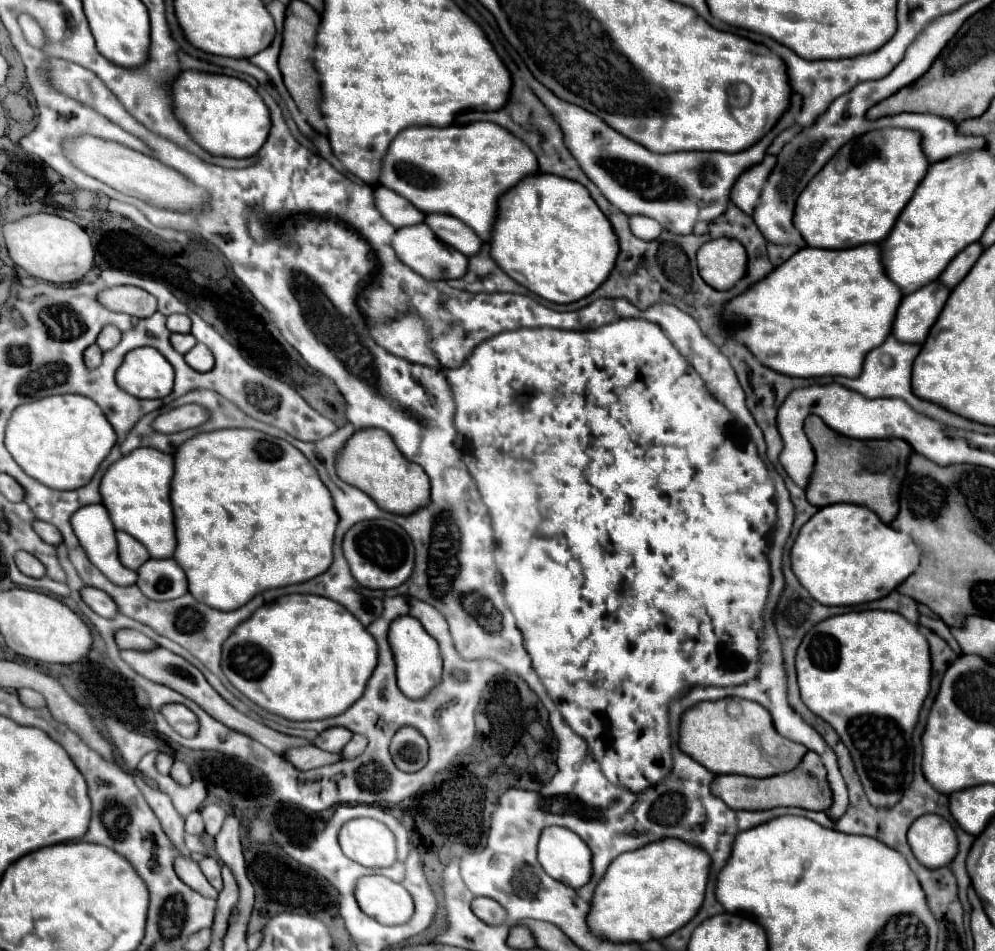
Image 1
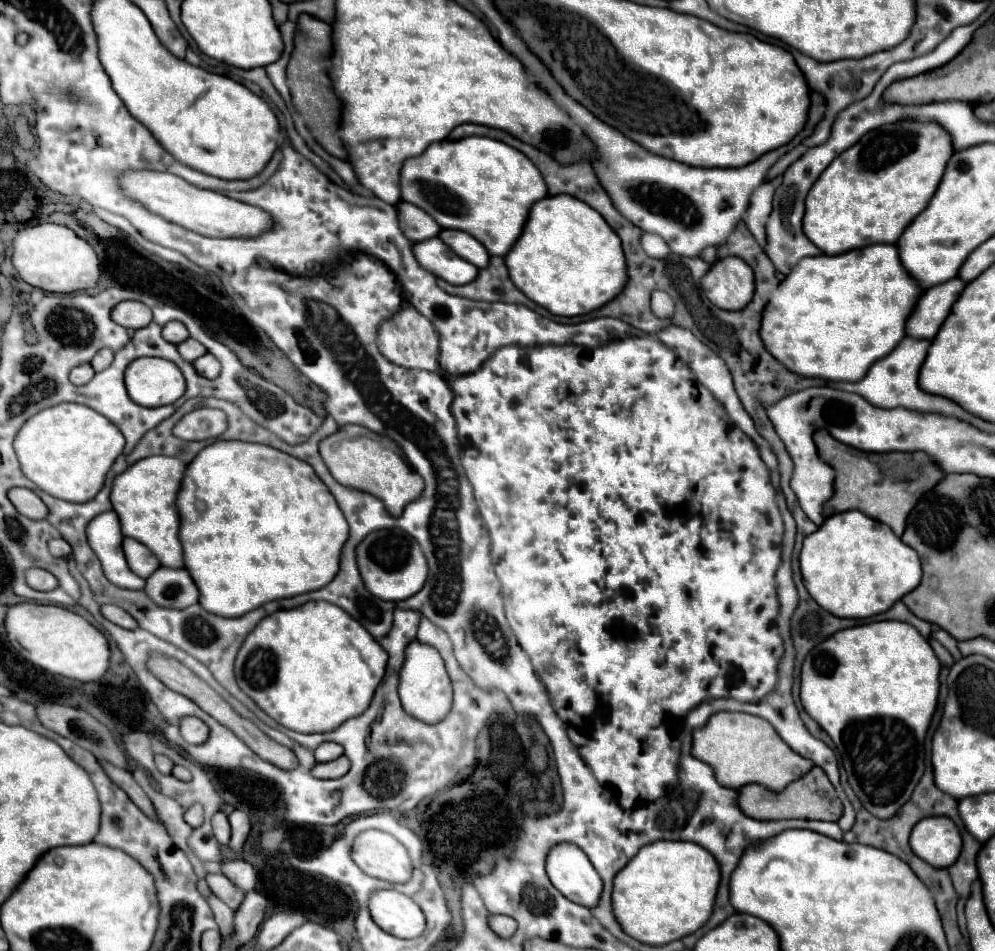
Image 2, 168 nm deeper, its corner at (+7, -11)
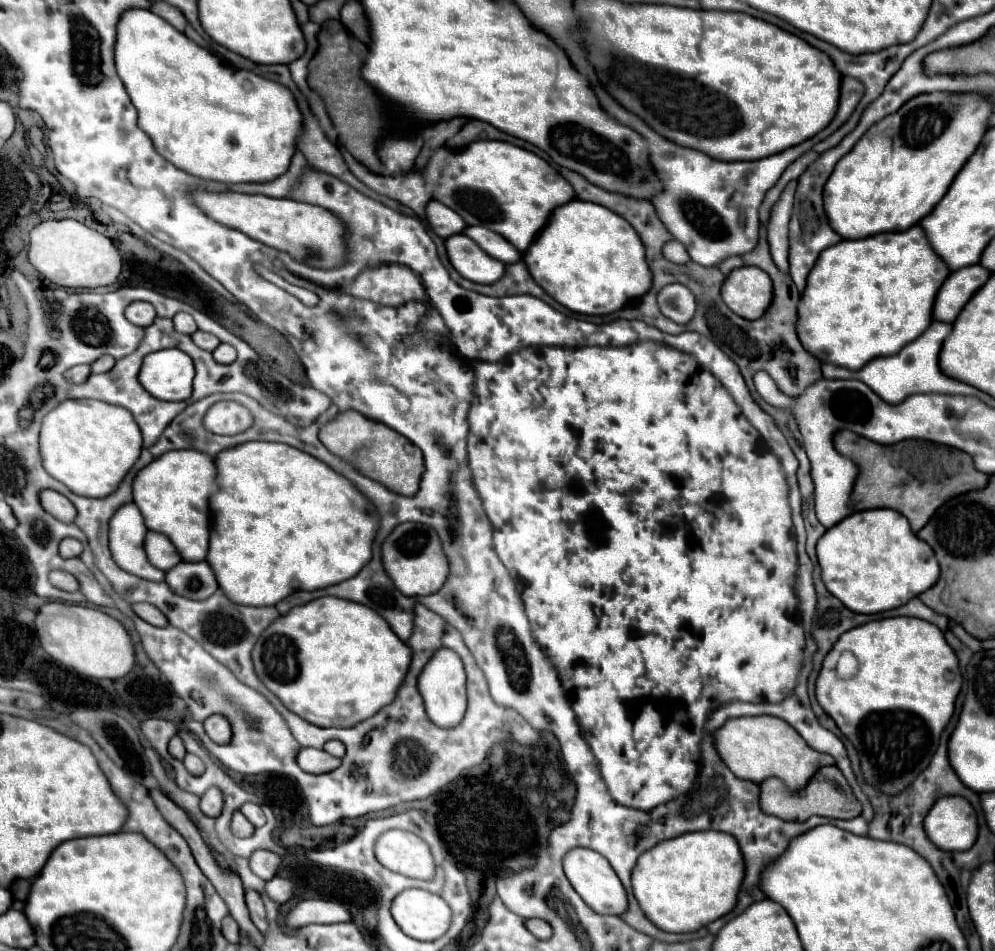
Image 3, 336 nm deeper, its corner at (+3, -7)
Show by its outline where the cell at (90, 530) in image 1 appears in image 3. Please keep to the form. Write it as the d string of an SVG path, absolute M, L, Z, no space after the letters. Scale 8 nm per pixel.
M134 502L124 504L110 520L110 550L120 564L130 574L136 574L138 578L152 580L152 582L164 582L166 572L152 566L146 552L144 552L144 538L146 538L146 524L142 518L142 512L138 512L138 506Z

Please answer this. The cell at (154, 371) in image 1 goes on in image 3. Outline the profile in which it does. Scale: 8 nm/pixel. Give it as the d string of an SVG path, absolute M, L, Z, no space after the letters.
M158 350L144 358L140 384L158 400L188 400L192 396L194 362L182 350Z

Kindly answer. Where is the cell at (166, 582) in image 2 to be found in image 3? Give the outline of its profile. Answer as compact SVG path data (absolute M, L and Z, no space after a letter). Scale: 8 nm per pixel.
M180 562L166 572L166 582L176 594L192 600L204 600L218 590L216 576L206 562Z

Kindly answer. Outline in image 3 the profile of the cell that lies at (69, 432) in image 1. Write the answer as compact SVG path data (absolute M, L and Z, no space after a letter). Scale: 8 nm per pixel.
M66 400L44 416L40 454L44 468L72 492L88 498L112 494L142 452L142 432L126 408L100 400Z

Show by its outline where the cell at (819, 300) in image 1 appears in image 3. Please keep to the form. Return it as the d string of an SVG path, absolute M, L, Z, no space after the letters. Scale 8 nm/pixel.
M920 224L904 232L842 240L820 254L798 304L798 336L822 362L860 370L872 358L896 354L932 324L936 294L950 268L932 252Z

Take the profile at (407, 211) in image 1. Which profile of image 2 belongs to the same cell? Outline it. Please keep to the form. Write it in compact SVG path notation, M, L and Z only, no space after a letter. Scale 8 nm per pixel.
M398 202L396 212L398 212L398 224L400 224L402 234L408 236L408 240L412 242L434 238L436 232L442 230L424 210L416 208L414 204Z

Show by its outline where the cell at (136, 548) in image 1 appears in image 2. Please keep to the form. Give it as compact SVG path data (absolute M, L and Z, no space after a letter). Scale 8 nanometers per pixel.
M124 538L122 548L124 548L124 556L128 560L128 566L132 568L134 574L140 574L142 578L148 578L160 566L158 560L152 556L152 552L148 552L146 546L142 546L140 542L136 542L132 538Z

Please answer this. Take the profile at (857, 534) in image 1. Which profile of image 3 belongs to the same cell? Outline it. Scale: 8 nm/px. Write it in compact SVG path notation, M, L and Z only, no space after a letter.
M896 510L854 512L830 528L816 546L826 588L852 612L876 614L898 608L932 588L940 576L938 560Z

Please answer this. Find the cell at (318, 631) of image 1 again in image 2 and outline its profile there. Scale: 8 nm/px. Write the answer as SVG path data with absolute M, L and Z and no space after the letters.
M306 602L298 608L278 610L260 620L240 646L234 670L240 690L250 696L272 720L288 730L312 734L330 732L348 718L360 716L368 708L376 686L384 678L386 660L388 654L382 646L342 608L328 602Z

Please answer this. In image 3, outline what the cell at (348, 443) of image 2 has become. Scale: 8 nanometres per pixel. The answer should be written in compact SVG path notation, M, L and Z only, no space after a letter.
M344 410L320 428L320 440L332 454L350 460L362 470L362 474L376 482L382 482L386 488L404 496L412 496L418 492L418 482L424 474L422 450L396 430L380 422L372 422L356 410Z

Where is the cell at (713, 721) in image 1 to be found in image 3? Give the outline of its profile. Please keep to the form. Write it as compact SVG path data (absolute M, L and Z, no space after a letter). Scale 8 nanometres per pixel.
M772 716L732 718L720 730L714 732L714 738L716 750L726 762L726 766L732 768L738 778L758 784L770 776L776 776L784 780L790 790L800 790L808 784L808 780L816 774L818 768L834 764L832 756L816 752L804 742L804 738L800 738L794 728L790 728L790 724Z

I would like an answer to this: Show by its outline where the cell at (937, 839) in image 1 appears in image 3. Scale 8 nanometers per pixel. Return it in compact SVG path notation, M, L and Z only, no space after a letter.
M942 796L924 820L928 838L942 850L968 850L978 836L978 816L962 796Z

